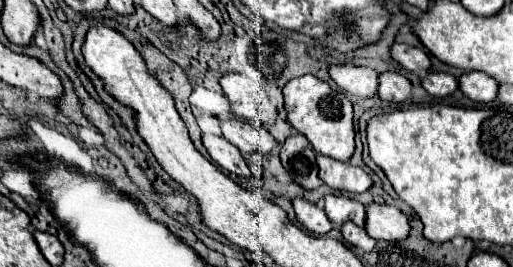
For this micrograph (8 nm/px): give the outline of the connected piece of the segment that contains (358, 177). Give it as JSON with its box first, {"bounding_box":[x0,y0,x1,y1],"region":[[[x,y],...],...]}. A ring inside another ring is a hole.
{"bounding_box":[316,154,372,194],"region":[[[320,154],[316,162],[320,168],[320,178],[332,190],[348,192],[348,194],[362,194],[368,188],[372,188],[372,178],[362,168],[356,168],[348,162],[338,162]]]}

